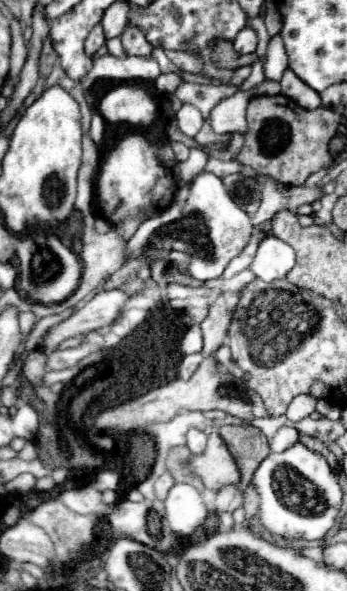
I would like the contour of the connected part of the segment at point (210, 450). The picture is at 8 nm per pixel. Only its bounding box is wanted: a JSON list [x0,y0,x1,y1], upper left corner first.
[188,433,240,491]

